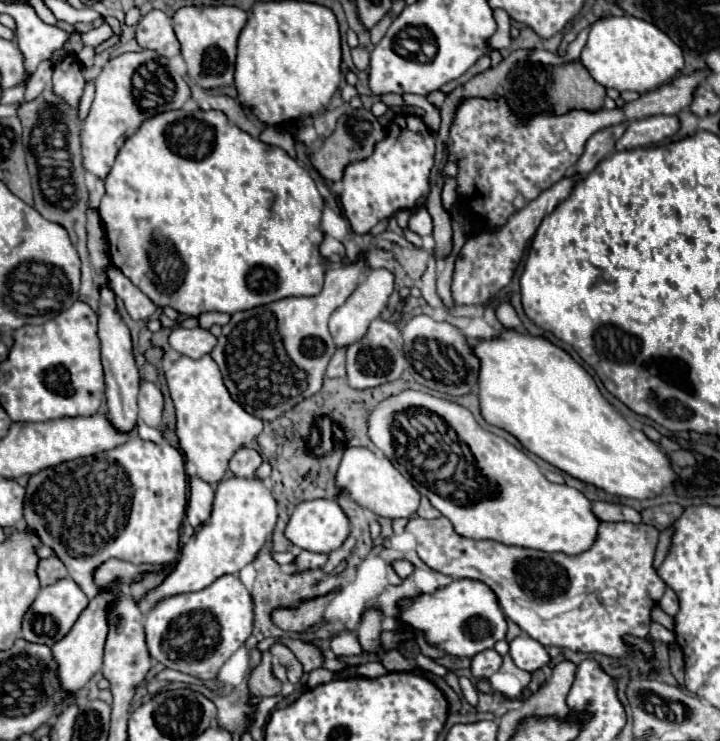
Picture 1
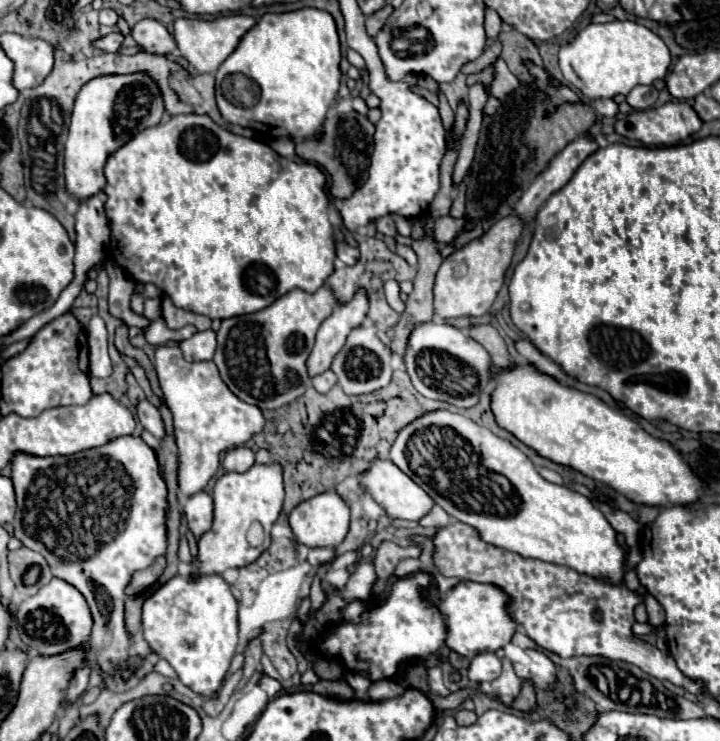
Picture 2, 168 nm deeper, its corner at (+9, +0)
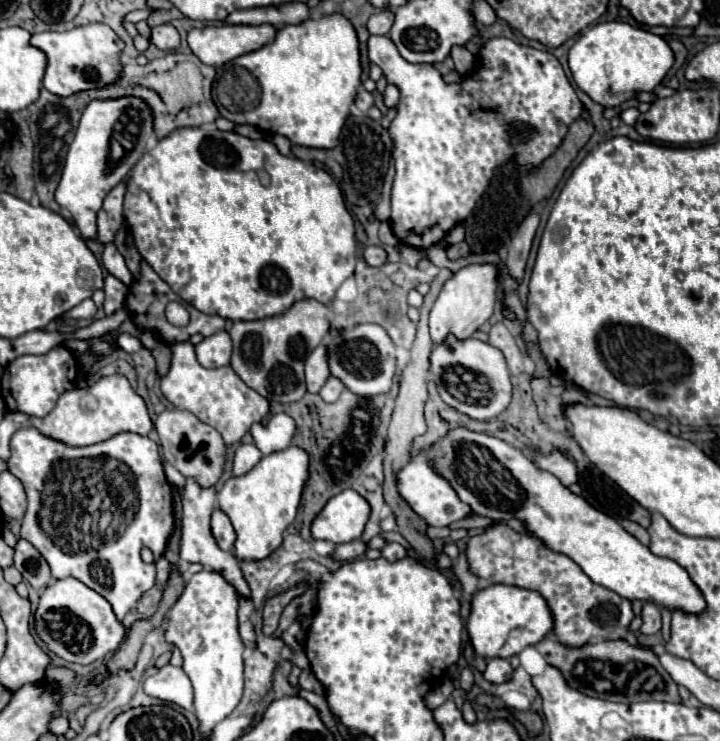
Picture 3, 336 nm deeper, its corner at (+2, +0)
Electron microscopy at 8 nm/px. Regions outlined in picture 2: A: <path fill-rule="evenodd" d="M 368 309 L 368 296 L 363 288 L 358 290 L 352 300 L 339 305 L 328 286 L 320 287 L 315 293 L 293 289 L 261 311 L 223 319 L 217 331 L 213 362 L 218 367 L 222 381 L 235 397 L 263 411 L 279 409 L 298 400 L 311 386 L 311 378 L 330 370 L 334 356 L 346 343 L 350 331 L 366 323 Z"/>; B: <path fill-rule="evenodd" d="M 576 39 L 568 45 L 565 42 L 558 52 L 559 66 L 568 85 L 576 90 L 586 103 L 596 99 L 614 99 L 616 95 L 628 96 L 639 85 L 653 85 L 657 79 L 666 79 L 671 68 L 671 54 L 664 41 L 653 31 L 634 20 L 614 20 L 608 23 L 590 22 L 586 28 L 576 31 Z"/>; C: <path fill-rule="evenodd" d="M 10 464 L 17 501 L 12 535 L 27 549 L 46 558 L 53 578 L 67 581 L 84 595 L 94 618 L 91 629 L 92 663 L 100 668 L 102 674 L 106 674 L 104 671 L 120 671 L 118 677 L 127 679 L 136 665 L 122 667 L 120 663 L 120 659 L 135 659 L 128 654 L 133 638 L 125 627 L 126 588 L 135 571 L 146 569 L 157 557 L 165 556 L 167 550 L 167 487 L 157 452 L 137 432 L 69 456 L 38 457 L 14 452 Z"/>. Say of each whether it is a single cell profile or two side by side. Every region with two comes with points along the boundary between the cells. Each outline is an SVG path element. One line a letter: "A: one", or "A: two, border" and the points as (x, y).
A: two, border (338, 305), (317, 328), (313, 345), (305, 361), (307, 373), (311, 377)
B: one
C: one

